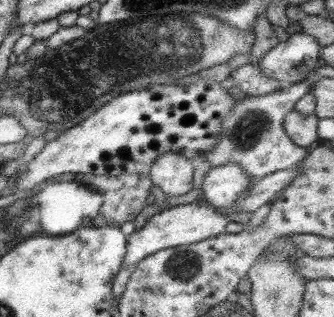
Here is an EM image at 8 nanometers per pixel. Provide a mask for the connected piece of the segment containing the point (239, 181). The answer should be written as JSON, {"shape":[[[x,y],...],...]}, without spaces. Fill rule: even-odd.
{"shape":[[[235,163],[210,167],[206,172],[201,190],[206,204],[214,208],[236,209],[235,201],[243,196],[252,182]]]}

